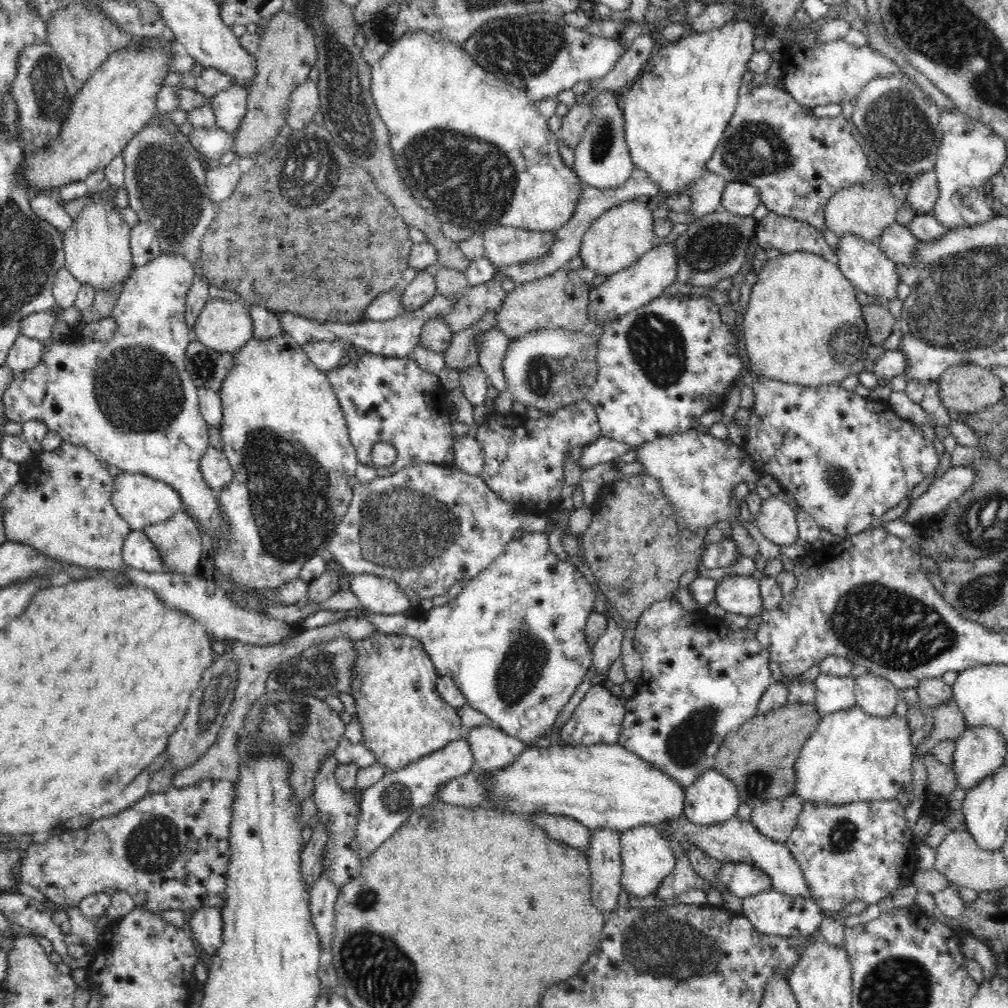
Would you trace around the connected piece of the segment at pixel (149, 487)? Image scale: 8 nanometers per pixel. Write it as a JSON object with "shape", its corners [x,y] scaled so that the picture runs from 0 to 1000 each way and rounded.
{"shape":[[[119,468],[112,480],[111,497],[119,513],[129,521],[131,527],[142,527],[143,523],[167,517],[181,504],[179,491],[169,480],[155,477],[142,470]]]}

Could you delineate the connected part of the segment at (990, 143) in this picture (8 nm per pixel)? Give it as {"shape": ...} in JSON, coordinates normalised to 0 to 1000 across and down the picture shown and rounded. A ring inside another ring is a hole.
{"shape":[[[933,108],[932,124],[937,135],[929,154],[927,170],[930,173],[932,194],[925,212],[942,229],[953,224],[980,220],[980,217],[988,214],[977,200],[976,183],[997,164],[999,141],[984,126],[954,110]]]}

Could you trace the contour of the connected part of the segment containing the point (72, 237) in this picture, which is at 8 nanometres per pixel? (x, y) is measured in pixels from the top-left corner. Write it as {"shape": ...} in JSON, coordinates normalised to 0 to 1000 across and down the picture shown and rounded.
{"shape":[[[106,191],[89,192],[93,199],[87,201],[70,225],[63,230],[63,247],[64,250],[64,265],[79,283],[87,283],[99,288],[109,288],[130,274],[135,265],[131,257],[129,234],[130,226],[119,215],[118,205],[107,199],[112,193]]]}

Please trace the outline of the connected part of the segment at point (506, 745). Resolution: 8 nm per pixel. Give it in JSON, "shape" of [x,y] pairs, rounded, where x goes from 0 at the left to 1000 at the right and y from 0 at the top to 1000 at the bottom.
{"shape":[[[476,719],[460,725],[459,730],[470,751],[467,766],[496,764],[510,756],[516,748],[520,748],[519,744],[526,741],[490,720]]]}

